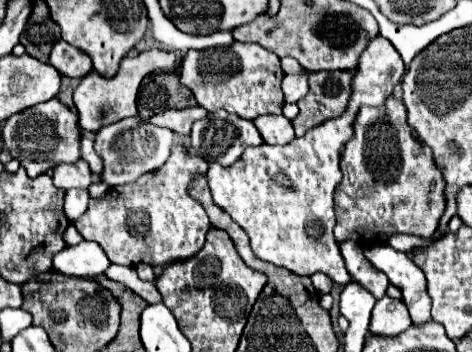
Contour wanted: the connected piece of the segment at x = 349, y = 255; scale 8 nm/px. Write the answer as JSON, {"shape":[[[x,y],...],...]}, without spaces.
{"shape":[[[347,240],[347,242],[341,244],[341,254],[345,258],[345,266],[347,266],[349,274],[353,276],[353,280],[359,282],[363,288],[367,288],[377,300],[383,298],[385,296],[385,290],[389,286],[389,280],[387,280],[387,276],[381,270],[377,270],[363,256],[361,248],[355,242]]]}

